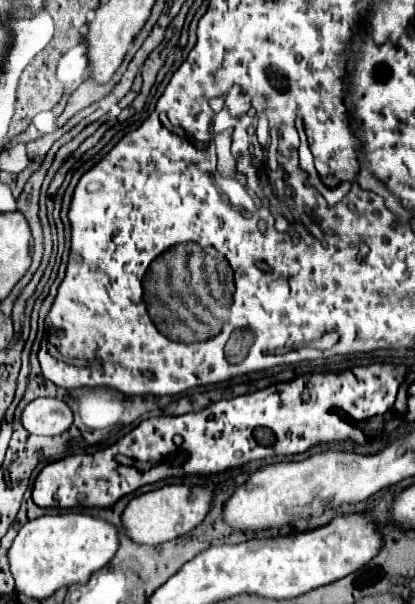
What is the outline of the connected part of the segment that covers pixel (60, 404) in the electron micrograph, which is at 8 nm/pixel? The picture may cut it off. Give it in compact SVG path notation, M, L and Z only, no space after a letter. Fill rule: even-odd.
M40 397L22 411L22 427L34 435L60 435L72 425L72 409L60 399Z

